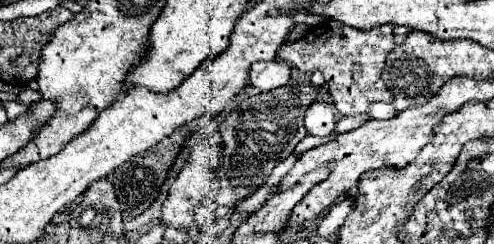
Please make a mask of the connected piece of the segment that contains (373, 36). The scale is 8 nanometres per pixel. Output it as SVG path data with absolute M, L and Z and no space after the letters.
M326 20L324 24L312 28L302 38L294 42L284 42L278 48L278 58L290 62L294 68L304 72L320 70L328 82L332 104L344 116L354 116L366 112L374 102L392 102L394 94L386 88L382 80L382 68L386 56L392 52L394 34L392 24L382 24L372 30L356 30L352 26L340 24L338 20Z

